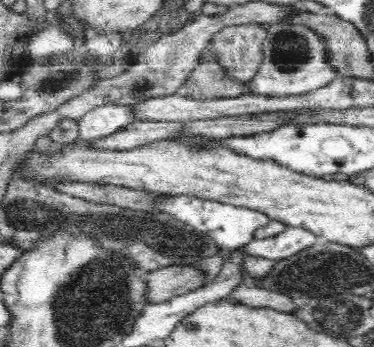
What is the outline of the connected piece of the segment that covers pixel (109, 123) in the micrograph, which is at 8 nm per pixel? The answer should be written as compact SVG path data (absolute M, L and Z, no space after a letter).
M108 104L85 113L78 121L81 141L109 137L127 125L138 123L136 111L127 104Z

